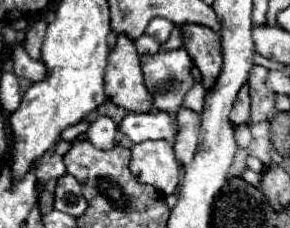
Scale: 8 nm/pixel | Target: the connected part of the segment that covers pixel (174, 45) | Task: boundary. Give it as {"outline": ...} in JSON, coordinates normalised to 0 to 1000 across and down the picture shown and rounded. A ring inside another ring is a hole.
{"outline":[[[607,114],[607,123],[600,123],[600,140],[586,149],[586,175],[579,175],[572,193],[559,193],[559,202],[552,202],[552,211],[559,211],[552,228],[579,228],[579,219],[614,219],[621,202],[628,202],[628,140],[621,140],[621,123]]]}

